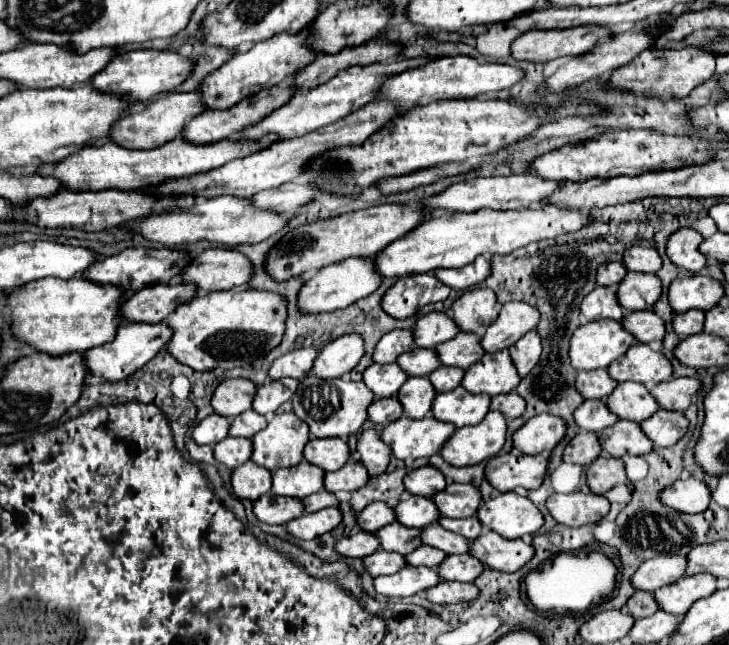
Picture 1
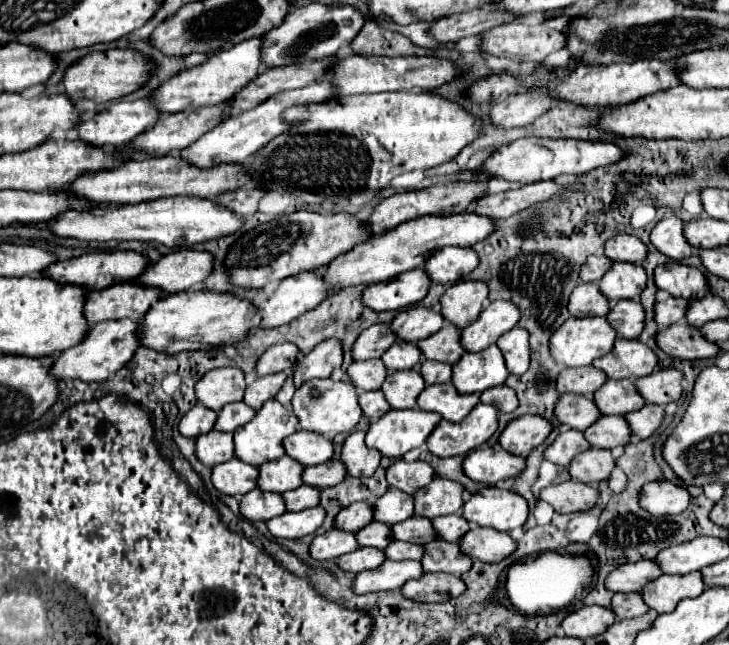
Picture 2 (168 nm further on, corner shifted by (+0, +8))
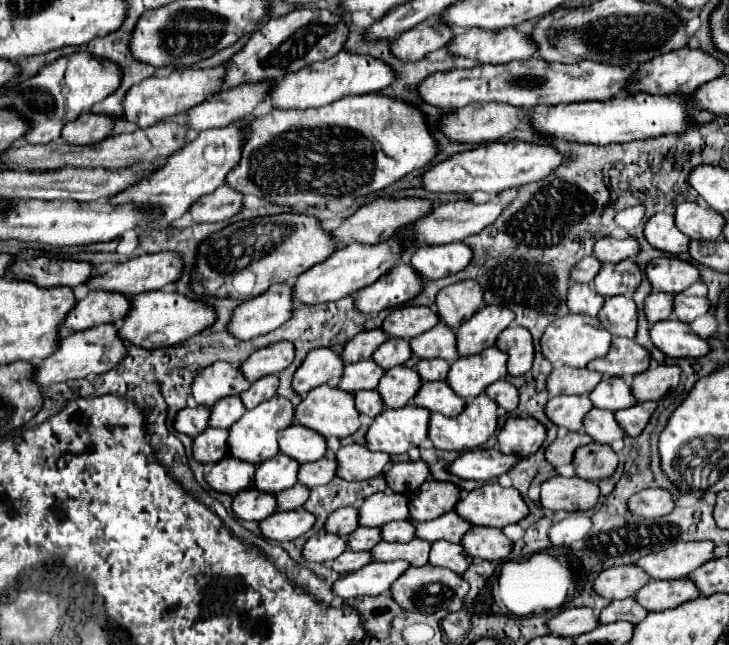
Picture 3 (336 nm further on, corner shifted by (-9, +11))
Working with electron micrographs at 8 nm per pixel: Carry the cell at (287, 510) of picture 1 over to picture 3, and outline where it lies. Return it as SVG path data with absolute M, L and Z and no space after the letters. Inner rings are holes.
M246 488L234 496L232 510L242 520L264 520L276 512L276 500L272 494L264 496L264 492L256 492L254 488Z

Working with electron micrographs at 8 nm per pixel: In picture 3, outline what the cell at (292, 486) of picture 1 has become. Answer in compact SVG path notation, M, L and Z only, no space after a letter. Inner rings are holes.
M276 454L270 460L264 460L262 464L256 466L254 488L260 492L270 492L270 494L292 488L296 484L298 468L300 464L296 464L296 460L284 454Z

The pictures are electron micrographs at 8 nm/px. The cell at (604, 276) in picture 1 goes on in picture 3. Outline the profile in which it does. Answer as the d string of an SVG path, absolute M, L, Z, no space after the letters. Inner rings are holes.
M594 256L582 258L582 260L570 270L570 282L584 282L584 284L592 282L594 276L596 276L596 272L600 270L600 266L602 266L602 264L600 264Z

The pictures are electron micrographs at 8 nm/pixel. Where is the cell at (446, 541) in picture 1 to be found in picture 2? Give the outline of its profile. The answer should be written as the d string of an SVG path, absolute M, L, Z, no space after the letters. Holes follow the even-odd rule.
M413 515L411 519L393 525L393 537L399 541L409 541L409 543L429 543L437 541L437 531L431 523L431 519L425 519L421 515Z

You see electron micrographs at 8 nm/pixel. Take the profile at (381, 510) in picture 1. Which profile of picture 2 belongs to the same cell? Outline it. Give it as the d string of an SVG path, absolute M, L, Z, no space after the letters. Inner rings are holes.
M351 503L335 517L335 527L351 533L361 531L367 523L373 521L373 505L369 503Z

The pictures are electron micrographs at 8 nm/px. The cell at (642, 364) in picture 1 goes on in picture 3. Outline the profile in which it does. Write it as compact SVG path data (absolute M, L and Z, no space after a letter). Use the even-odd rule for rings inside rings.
M614 338L606 356L592 360L586 368L604 376L620 376L630 380L636 372L644 372L650 366L650 354L630 338Z

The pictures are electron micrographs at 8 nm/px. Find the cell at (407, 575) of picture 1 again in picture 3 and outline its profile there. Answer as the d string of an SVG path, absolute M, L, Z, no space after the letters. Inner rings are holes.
M404 560L396 562L370 562L364 568L340 576L332 584L332 592L340 598L358 598L358 596L378 596L384 594L392 580L396 580L408 564Z

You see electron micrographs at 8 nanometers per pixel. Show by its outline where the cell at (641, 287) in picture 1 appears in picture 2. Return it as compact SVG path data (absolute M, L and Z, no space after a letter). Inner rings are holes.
M613 263L597 285L609 301L637 299L647 285L647 273L635 263Z

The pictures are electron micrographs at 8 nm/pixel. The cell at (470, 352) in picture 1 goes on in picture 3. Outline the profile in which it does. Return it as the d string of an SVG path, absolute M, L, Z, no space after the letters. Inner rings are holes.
M436 324L432 330L414 336L408 340L412 354L418 358L444 358L448 362L458 360L456 358L456 336L446 324Z

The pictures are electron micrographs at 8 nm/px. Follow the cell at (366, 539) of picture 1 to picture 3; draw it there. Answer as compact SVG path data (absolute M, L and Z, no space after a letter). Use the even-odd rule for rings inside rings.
M320 532L312 538L306 540L304 548L302 548L302 556L308 562L332 562L336 556L340 556L346 550L346 540L336 536L336 534L328 534L328 532Z

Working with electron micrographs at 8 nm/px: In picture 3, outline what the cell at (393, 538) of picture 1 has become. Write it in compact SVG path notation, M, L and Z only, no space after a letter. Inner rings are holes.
M356 528L352 532L352 536L348 536L348 548L354 552L362 552L362 550L370 550L372 546L376 546L380 542L380 528Z

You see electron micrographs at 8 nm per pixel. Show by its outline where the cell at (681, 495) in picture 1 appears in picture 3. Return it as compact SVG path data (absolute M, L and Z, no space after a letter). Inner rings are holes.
M646 488L628 500L628 510L640 518L660 518L672 512L672 494L662 488Z

